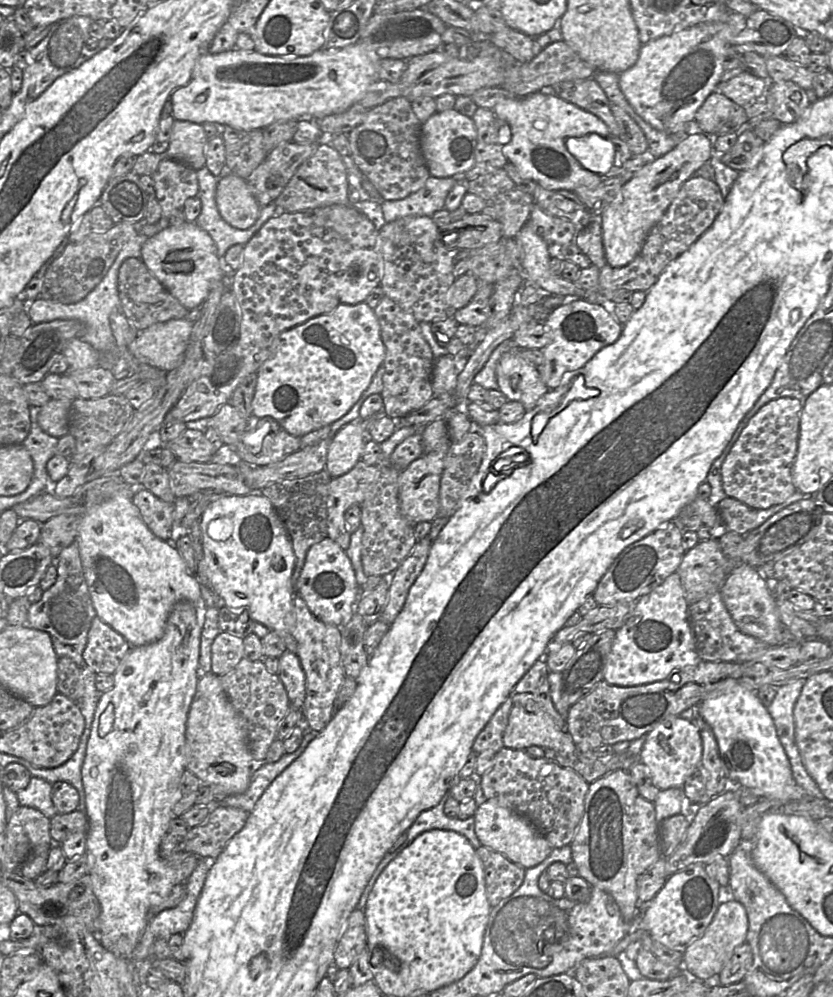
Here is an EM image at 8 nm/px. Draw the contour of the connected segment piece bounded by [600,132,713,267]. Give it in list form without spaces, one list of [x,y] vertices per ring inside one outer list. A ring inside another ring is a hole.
[[[702,132],[687,136],[670,152],[647,163],[622,186],[619,196],[600,216],[607,264],[622,267],[638,255],[648,233],[662,218],[683,183],[710,161],[713,156],[712,138]]]

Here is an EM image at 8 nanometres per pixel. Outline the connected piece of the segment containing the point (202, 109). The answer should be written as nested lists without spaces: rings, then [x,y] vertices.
[[[358,41],[343,48],[321,48],[310,55],[298,57],[264,55],[254,49],[232,49],[218,54],[205,52],[198,59],[189,83],[171,94],[172,117],[196,124],[220,123],[242,130],[263,129],[280,120],[318,120],[341,113],[358,103],[369,85],[379,79],[381,60],[376,44]]]

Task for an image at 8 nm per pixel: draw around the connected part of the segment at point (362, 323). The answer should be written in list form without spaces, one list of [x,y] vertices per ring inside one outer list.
[[[365,301],[357,304],[342,303],[331,313],[311,317],[280,334],[271,356],[257,371],[252,415],[258,418],[270,417],[289,434],[297,437],[331,425],[358,401],[378,368],[383,365],[384,358],[385,346],[374,310]]]

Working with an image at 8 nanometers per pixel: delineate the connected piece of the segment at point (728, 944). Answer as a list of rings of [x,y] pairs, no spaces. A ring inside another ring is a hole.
[[[734,899],[721,903],[704,933],[683,948],[683,972],[701,981],[718,975],[734,950],[746,942],[747,931],[748,916],[745,907]]]

